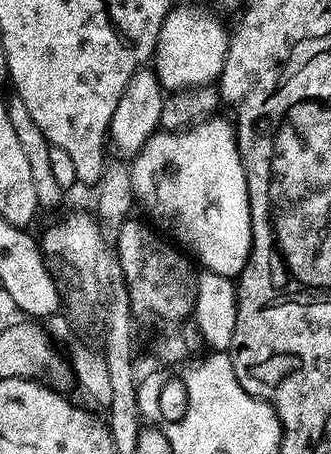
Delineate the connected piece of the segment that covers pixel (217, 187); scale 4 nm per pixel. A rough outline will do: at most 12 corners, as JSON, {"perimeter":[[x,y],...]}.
{"perimeter":[[235,126],[152,134],[137,208],[203,270],[237,279],[254,245]]}

